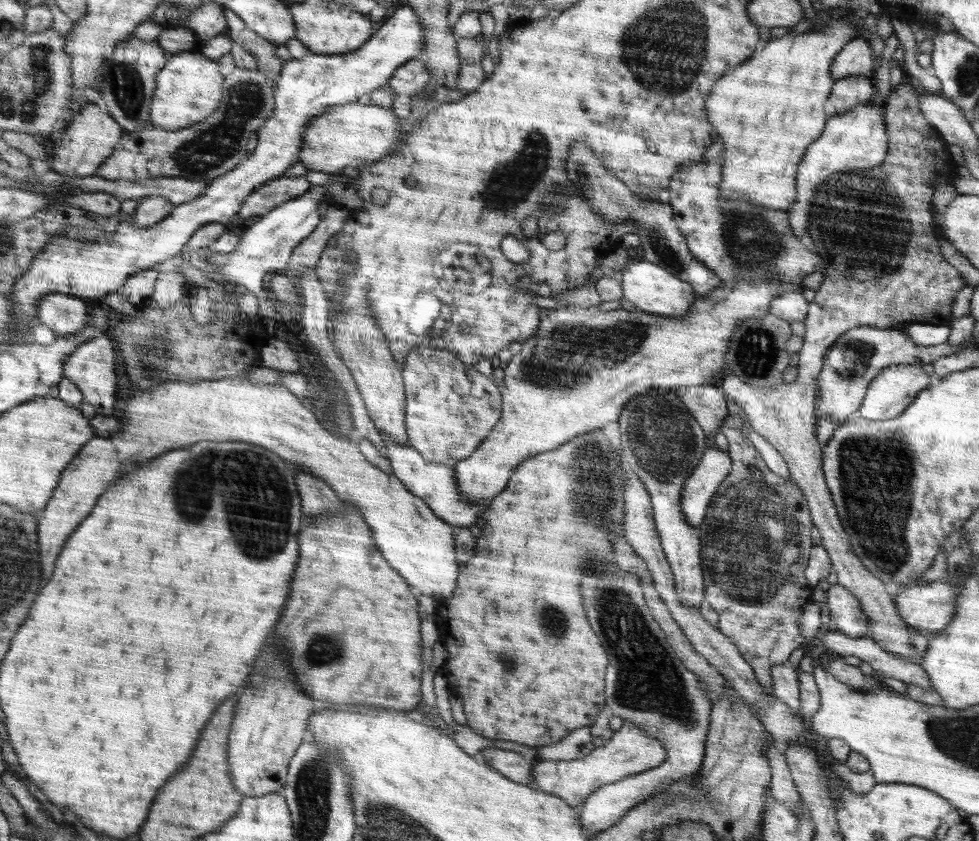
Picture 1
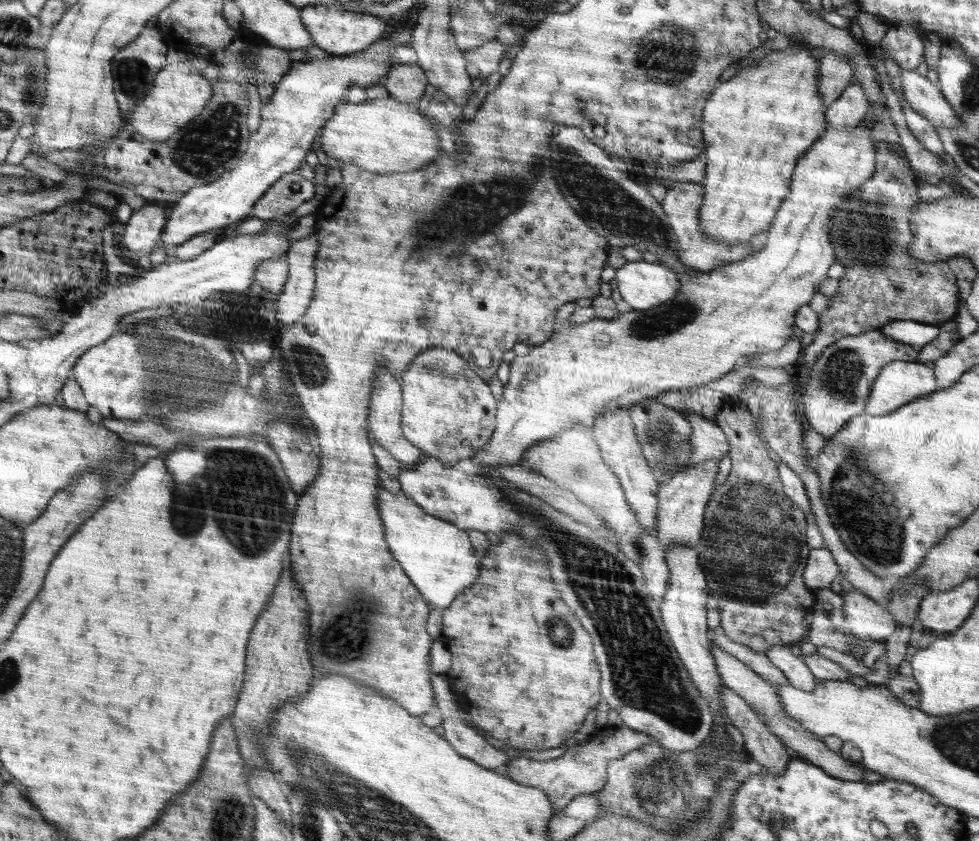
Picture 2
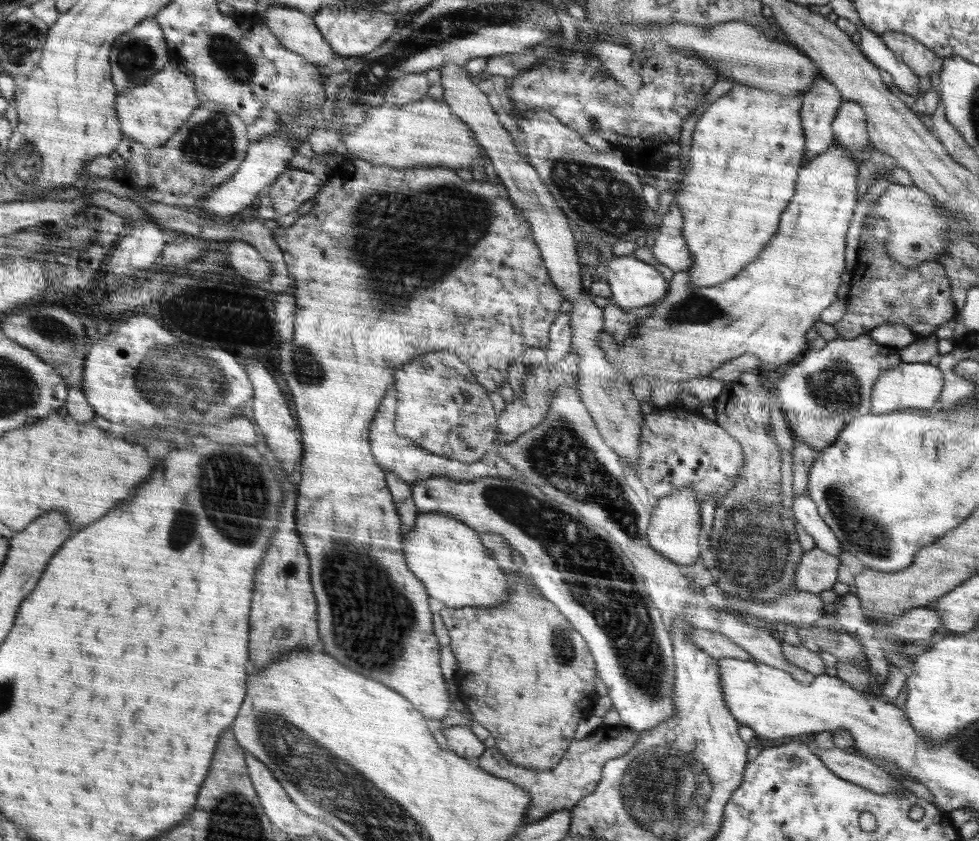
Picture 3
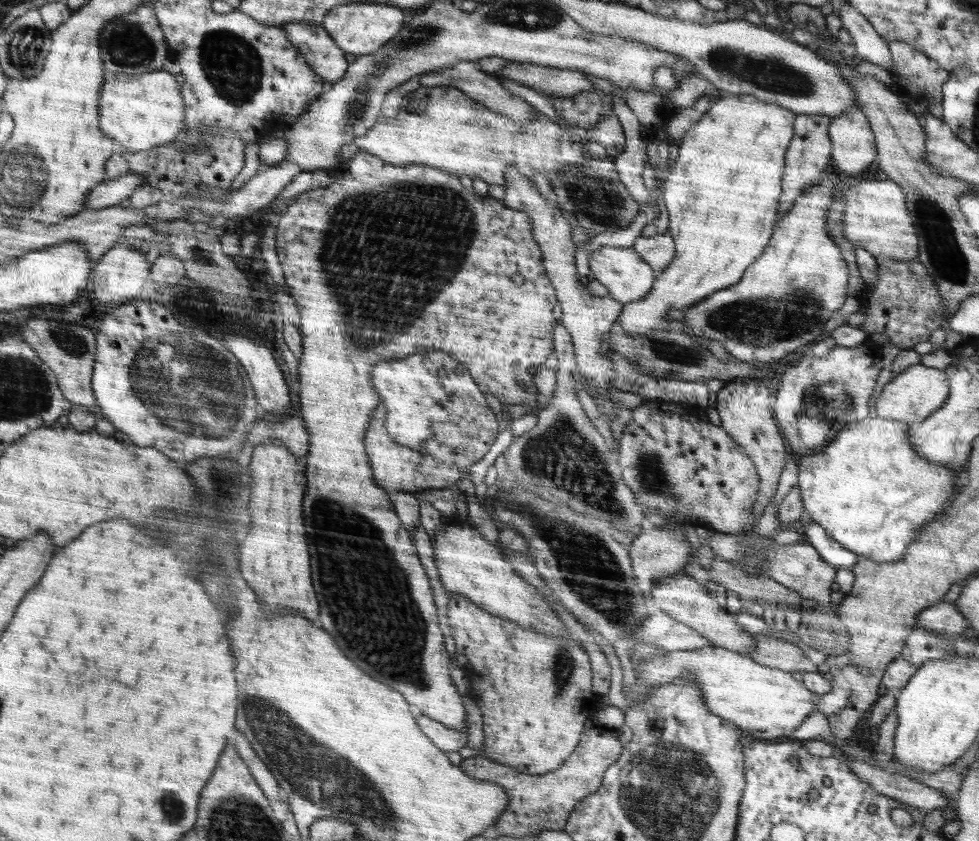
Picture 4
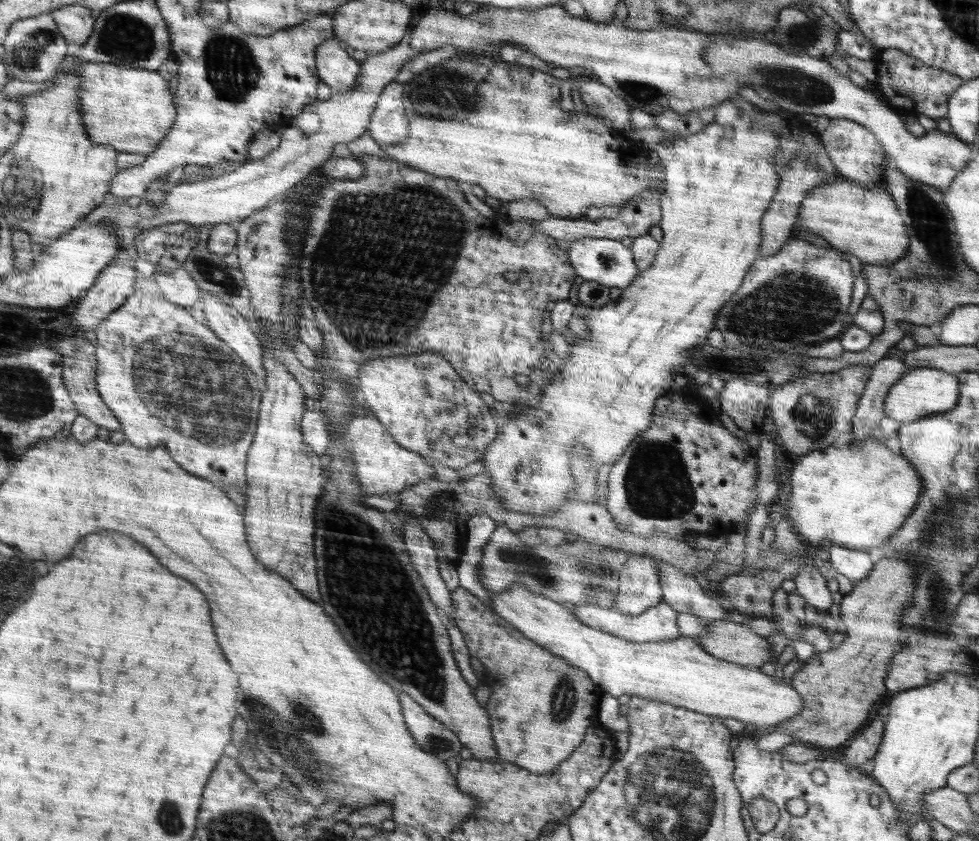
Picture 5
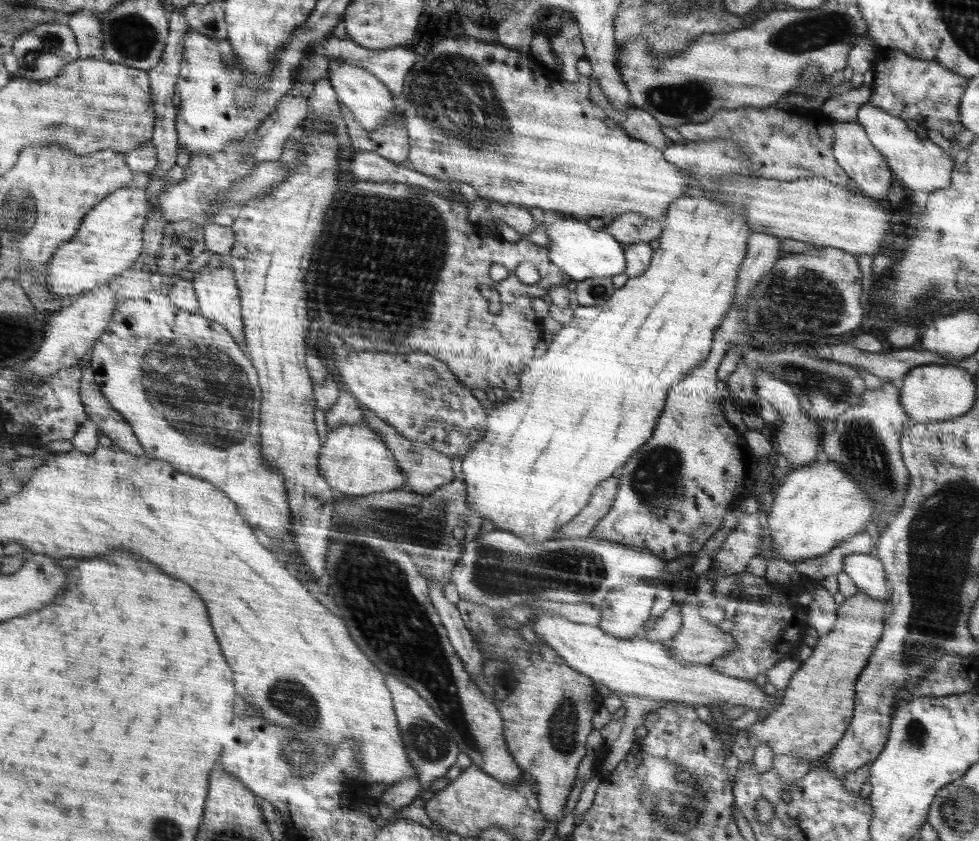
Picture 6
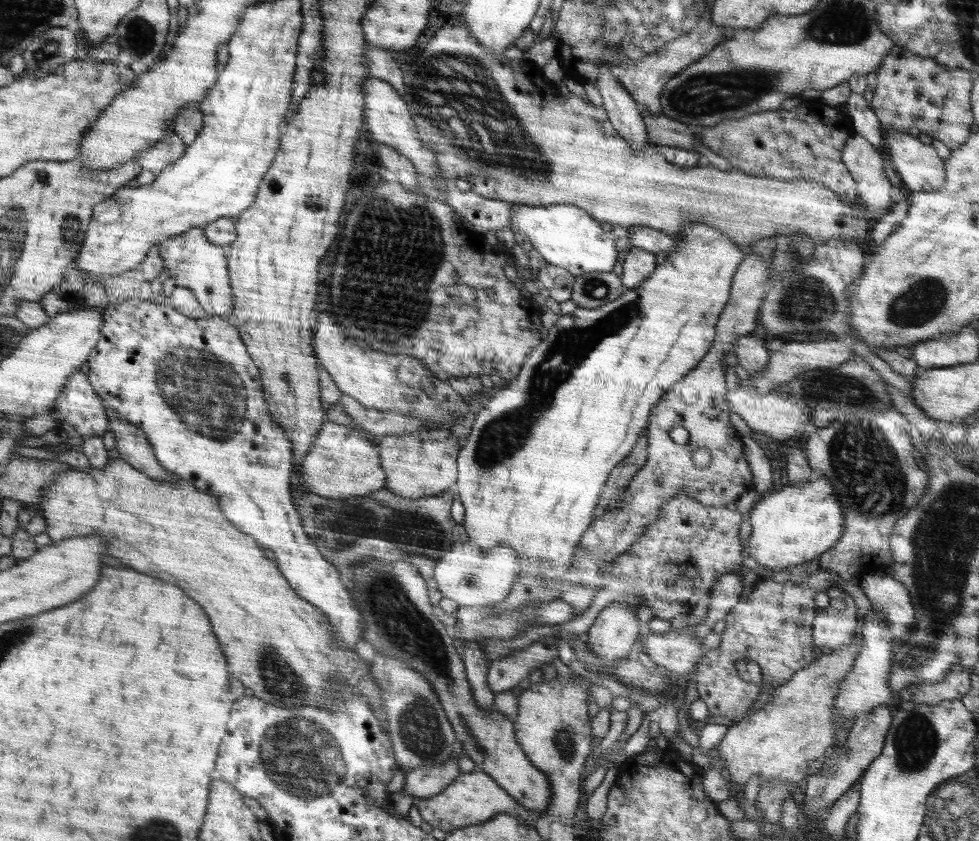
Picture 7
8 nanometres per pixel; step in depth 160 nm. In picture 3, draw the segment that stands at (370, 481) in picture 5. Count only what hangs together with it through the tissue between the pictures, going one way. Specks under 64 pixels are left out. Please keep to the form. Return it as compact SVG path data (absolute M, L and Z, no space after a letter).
M392 386L379 404L379 410L376 412L370 430L371 451L381 468L386 472L390 471L392 474L396 474L408 484L434 478L436 475L446 475L455 481L471 481L482 477L516 477L522 480L521 476L517 474L516 467L508 463L506 459L498 456L494 451L490 451L482 460L477 460L475 463L465 463L420 448L413 440L398 433L395 428L397 411L395 387Z

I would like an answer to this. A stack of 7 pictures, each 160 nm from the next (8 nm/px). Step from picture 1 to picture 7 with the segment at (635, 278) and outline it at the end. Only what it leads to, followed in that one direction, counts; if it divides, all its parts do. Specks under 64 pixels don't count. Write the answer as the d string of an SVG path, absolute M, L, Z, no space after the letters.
M518 203L510 204L513 209L511 230L528 238L547 263L566 268L575 277L588 272L612 271L618 262L618 252L614 252L614 234L604 232L601 222L584 209L574 204L556 204L549 206L527 206Z

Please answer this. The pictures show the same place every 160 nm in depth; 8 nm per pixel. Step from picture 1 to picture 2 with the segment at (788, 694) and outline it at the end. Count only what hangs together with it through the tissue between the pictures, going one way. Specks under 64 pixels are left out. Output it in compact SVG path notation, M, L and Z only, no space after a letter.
M711 630L710 639L724 652L735 656L740 662L747 664L758 676L771 685L789 685L783 672L766 656L765 653L756 652L743 644L730 640L720 630Z

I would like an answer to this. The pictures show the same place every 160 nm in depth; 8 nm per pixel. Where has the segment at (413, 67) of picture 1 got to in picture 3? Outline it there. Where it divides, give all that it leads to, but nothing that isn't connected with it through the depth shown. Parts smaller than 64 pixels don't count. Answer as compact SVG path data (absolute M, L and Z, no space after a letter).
M411 74L401 76L392 84L386 92L384 101L386 104L404 106L404 104L417 102L424 99L429 91L426 74Z

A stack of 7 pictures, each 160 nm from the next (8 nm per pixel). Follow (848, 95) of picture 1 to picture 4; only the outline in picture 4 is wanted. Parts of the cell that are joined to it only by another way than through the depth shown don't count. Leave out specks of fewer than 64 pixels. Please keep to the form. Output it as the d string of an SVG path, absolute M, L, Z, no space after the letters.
M852 109L831 118L828 136L832 141L832 164L839 168L838 170L843 178L853 177L859 179L862 172L868 170L870 164L877 160L874 133L872 133L865 112L862 109Z

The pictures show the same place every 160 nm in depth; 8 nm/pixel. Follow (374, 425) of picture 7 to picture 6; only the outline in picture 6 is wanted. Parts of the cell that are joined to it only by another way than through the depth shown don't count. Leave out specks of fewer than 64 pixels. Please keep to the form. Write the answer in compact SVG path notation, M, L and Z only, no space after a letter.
M341 390L337 401L325 412L326 430L334 430L342 425L362 423L364 411L357 398L349 391Z

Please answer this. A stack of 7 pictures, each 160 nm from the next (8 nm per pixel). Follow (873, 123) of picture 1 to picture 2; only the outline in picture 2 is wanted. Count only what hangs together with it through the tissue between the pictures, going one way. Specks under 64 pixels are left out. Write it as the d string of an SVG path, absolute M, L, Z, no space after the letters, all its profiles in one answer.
M856 126L852 130L838 130L838 128L828 127L826 132L816 141L808 150L797 160L792 180L790 183L790 193L786 196L783 204L778 209L773 223L766 231L766 244L758 251L753 252L744 260L738 260L734 263L724 265L714 271L702 272L697 271L695 276L691 276L688 272L676 272L679 277L679 283L682 285L679 294L666 303L659 304L658 307L652 307L644 310L632 309L611 319L594 318L591 321L583 323L571 323L569 319L565 324L557 328L554 336L547 343L534 345L529 354L516 357L510 364L509 381L503 386L502 398L499 402L498 426L492 435L490 442L486 444L476 455L471 456L474 466L478 468L478 475L484 477L498 477L491 468L502 466L503 464L520 464L523 461L523 454L536 443L548 440L558 436L562 431L568 430L575 426L577 422L588 426L592 429L595 421L607 412L618 410L619 408L632 408L635 404L648 400L668 390L680 390L688 386L700 386L708 384L713 380L722 378L724 374L728 374L734 369L744 355L752 355L754 353L762 354L770 351L778 351L784 344L788 344L788 340L794 337L792 329L795 326L796 311L810 302L814 293L818 292L818 284L827 277L828 268L835 263L834 251L831 245L831 218L836 208L840 208L840 204L844 204L844 200L848 200L848 196L852 192L858 192L859 186L870 178L875 171L875 154L877 147L872 141L871 131L864 126Z

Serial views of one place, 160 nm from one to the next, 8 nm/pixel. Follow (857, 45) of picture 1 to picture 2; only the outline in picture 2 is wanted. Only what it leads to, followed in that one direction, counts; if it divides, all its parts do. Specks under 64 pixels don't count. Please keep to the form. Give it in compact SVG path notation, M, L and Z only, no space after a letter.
M832 53L820 55L818 60L818 94L826 110L840 98L840 94L853 82L852 64L846 57Z

